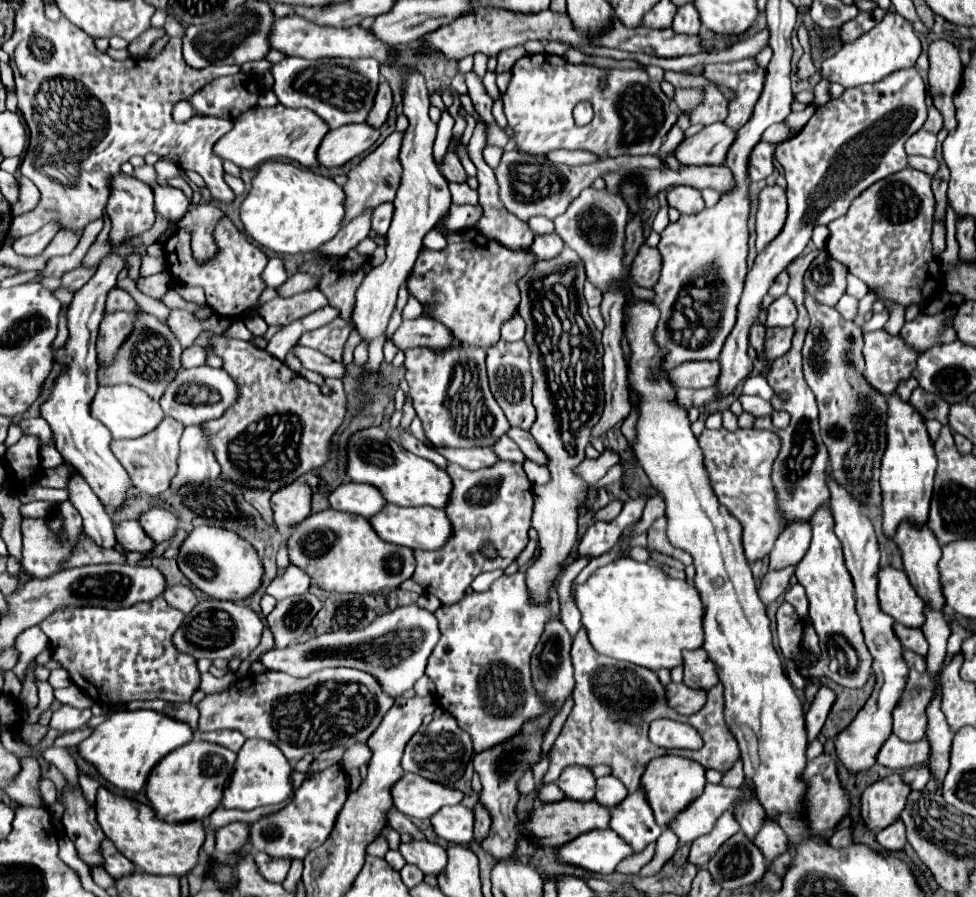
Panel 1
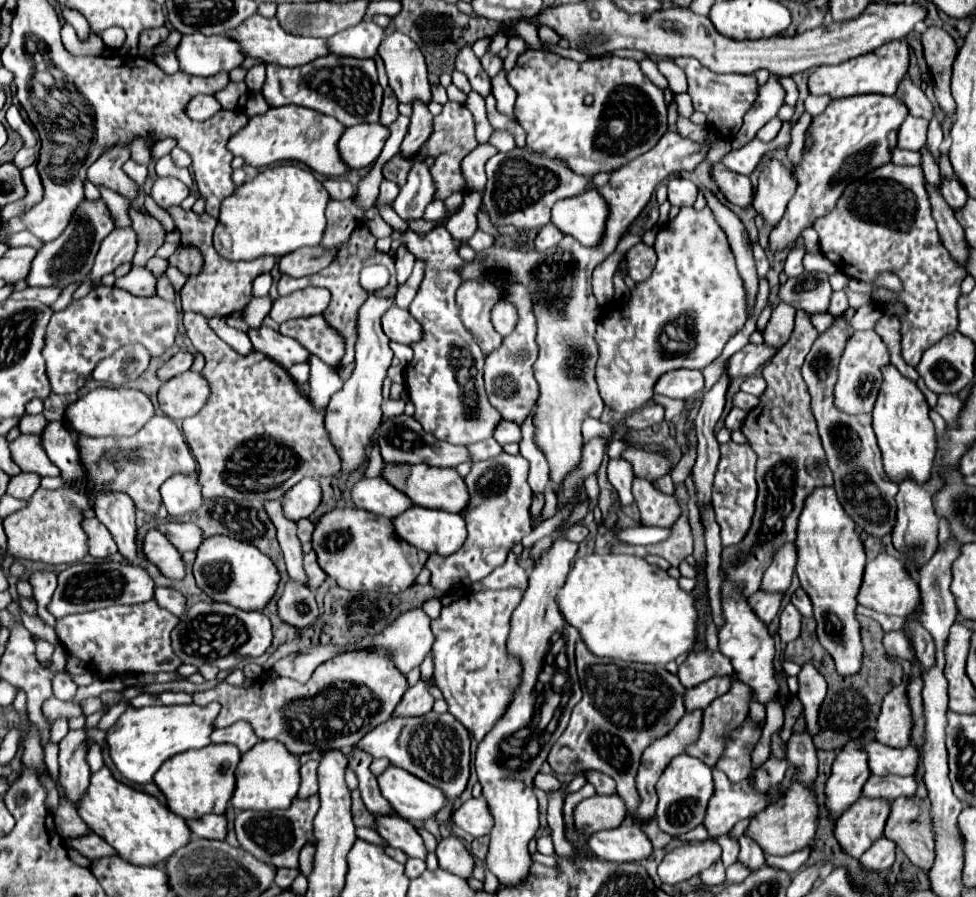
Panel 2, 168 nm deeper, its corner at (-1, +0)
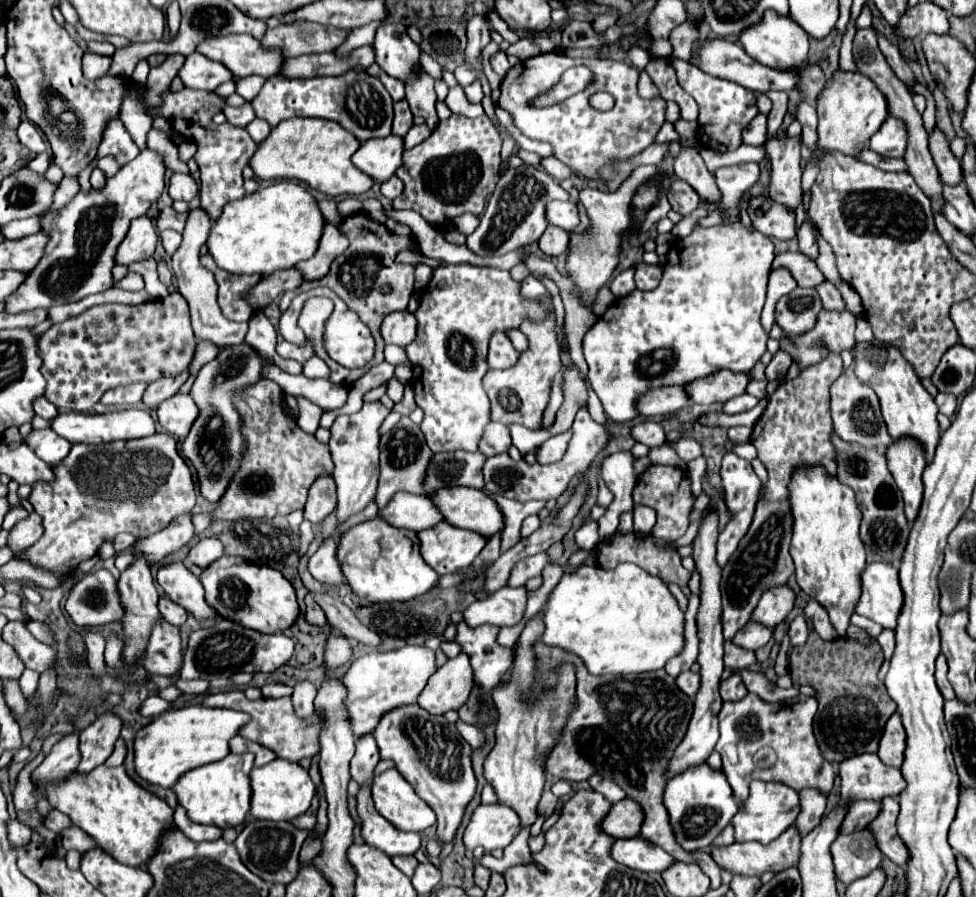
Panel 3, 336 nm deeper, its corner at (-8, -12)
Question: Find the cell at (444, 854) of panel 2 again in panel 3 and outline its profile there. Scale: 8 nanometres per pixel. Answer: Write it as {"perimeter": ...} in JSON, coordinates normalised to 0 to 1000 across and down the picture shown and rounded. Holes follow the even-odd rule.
{"perimeter":[[[418,785],[395,794],[385,809],[383,823],[389,834],[389,845],[404,847],[408,861],[422,874],[426,885],[434,890],[449,912],[449,936],[461,939],[471,921],[475,901],[488,883],[488,867],[484,858],[484,834],[469,818],[467,809],[455,798],[445,798],[428,785]]]}

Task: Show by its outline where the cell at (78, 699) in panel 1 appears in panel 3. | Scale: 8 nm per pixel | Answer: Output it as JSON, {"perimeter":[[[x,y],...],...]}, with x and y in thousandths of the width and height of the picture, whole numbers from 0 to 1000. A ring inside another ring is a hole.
{"perimeter":[[[8,693],[4,700],[4,713],[18,727],[27,745],[45,749],[47,742],[57,742],[57,727],[53,720],[37,713],[25,698],[25,693]]]}

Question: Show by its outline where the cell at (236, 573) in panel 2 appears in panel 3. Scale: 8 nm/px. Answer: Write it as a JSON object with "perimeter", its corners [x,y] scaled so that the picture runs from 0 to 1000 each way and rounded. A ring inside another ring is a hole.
{"perimeter":[[[227,620],[205,640],[205,647],[211,658],[211,671],[227,689],[240,691],[256,702],[268,707],[289,705],[297,700],[307,687],[307,676],[303,671],[303,658],[299,649],[277,631],[258,629],[246,620]]]}

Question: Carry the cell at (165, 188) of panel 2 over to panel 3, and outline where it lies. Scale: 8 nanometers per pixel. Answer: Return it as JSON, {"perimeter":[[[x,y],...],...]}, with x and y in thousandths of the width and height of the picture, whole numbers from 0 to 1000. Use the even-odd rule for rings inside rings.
{"perimeter":[[[176,194],[172,216],[176,223],[195,225],[203,216],[203,205],[199,203],[197,194]]]}

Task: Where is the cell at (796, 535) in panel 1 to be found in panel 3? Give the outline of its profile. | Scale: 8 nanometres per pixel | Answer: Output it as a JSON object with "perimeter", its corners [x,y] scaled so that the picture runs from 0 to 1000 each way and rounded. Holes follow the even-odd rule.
{"perimeter":[[[795,653],[789,656],[787,660],[783,660],[783,664],[779,667],[777,676],[773,678],[768,691],[791,700],[795,696],[799,696],[805,685],[811,680],[814,676],[814,660],[807,653]]]}

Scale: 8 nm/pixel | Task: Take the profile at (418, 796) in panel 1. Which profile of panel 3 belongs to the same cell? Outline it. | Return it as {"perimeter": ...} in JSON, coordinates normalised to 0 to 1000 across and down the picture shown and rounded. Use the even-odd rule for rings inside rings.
{"perimeter":[[[406,856],[383,865],[381,892],[383,901],[410,925],[432,928],[447,916],[445,903],[424,883]]]}

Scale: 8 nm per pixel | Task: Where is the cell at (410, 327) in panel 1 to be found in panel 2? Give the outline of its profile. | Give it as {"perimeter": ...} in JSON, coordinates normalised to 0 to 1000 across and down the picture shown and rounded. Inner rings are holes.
{"perimeter":[[[401,341],[392,357],[392,370],[409,384],[423,384],[423,379],[431,379],[431,361],[423,357],[423,352],[417,346],[409,346],[407,341]]]}

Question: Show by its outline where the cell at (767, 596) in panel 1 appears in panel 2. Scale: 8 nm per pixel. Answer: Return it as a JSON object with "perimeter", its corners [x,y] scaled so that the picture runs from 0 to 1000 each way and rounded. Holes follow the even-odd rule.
{"perimeter":[[[776,658],[772,664],[767,664],[767,676],[774,680],[774,685],[776,685],[784,696],[788,696],[788,693],[796,687],[796,682],[798,682],[800,667],[802,667],[802,660]]]}

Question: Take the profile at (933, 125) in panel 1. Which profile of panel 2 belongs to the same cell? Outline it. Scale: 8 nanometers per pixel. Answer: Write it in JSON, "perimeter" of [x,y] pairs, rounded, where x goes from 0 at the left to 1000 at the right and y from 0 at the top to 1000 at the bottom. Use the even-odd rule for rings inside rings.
{"perimeter":[[[927,85],[927,89],[921,94],[919,107],[923,107],[923,111],[927,111],[927,116],[935,129],[948,132],[950,136],[958,129],[958,118],[952,114],[948,103],[931,89],[931,85]]]}

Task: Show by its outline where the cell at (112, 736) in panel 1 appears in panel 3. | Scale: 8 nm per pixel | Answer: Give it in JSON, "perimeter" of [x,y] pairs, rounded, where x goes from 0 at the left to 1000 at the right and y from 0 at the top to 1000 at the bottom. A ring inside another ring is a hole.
{"perimeter":[[[207,785],[189,787],[182,792],[172,792],[158,800],[150,812],[139,818],[137,825],[137,852],[139,861],[168,878],[176,878],[186,863],[203,854],[223,849],[236,841],[234,827],[244,818],[244,814],[254,807],[256,798],[246,792],[236,789],[213,789]]]}

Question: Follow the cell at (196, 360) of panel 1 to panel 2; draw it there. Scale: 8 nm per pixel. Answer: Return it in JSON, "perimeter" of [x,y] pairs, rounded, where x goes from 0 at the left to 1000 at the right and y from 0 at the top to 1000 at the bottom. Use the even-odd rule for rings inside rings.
{"perimeter":[[[183,392],[183,395],[179,395],[167,410],[163,410],[163,421],[165,424],[173,424],[173,421],[177,421],[177,419],[181,419],[181,417],[185,417],[185,415],[192,415],[194,410],[198,408],[198,395],[194,395],[194,392]]]}

